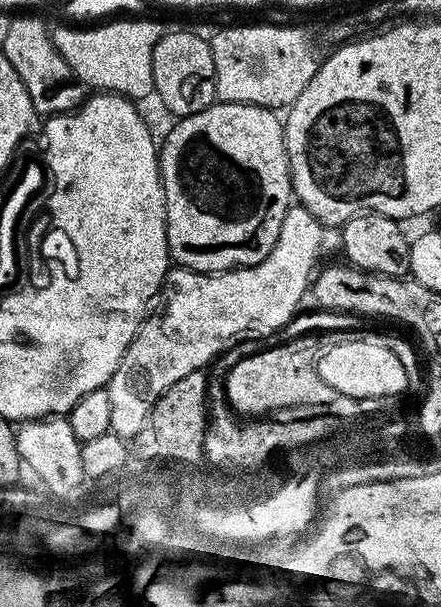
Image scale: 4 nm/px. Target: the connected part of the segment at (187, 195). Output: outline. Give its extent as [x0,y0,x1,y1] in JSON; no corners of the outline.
[158,102,292,274]

